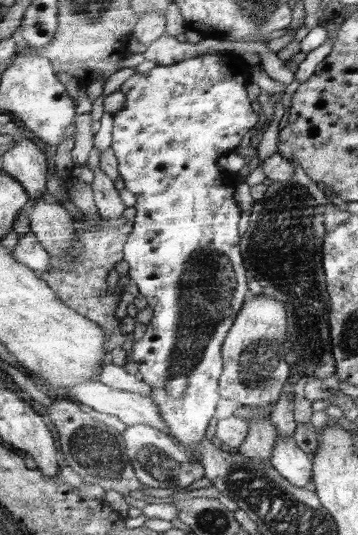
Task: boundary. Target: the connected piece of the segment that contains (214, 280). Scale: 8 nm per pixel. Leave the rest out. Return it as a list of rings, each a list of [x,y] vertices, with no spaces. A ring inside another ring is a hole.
[[[220,52],[214,54],[203,54],[188,61],[182,61],[174,65],[157,65],[148,73],[133,74],[122,83],[119,91],[126,96],[126,101],[119,111],[111,113],[112,116],[112,143],[110,147],[114,151],[114,155],[118,161],[118,171],[120,177],[124,180],[126,190],[132,192],[137,197],[134,206],[136,216],[133,221],[133,231],[130,232],[124,247],[124,259],[128,263],[128,275],[132,281],[136,283],[139,293],[146,297],[148,306],[153,309],[152,319],[146,324],[147,330],[138,342],[132,345],[131,360],[138,363],[138,375],[142,376],[148,385],[152,385],[151,399],[160,407],[160,415],[164,419],[164,423],[168,425],[168,434],[175,439],[177,443],[182,445],[182,449],[189,453],[189,461],[202,463],[202,458],[197,449],[197,445],[206,438],[206,430],[208,425],[216,413],[216,406],[220,396],[220,377],[224,369],[224,360],[222,349],[224,341],[229,333],[229,329],[233,327],[238,312],[244,307],[246,301],[246,293],[248,293],[248,279],[246,275],[247,263],[244,254],[240,253],[240,232],[239,221],[242,211],[234,201],[234,187],[232,181],[234,177],[230,175],[222,175],[222,171],[216,165],[216,159],[228,153],[234,153],[236,147],[240,145],[240,141],[244,139],[244,135],[258,123],[258,116],[252,109],[252,103],[248,99],[246,93],[246,85],[249,84],[250,71],[242,71],[244,65],[240,63],[228,63],[228,55],[220,55]]]

